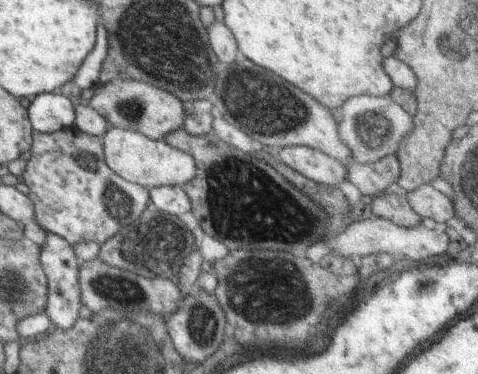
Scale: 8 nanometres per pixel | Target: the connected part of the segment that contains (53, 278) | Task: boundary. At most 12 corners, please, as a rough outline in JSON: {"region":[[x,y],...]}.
{"region":[[47,232],[40,260],[45,312],[67,330],[83,304],[80,259],[69,238]]}

